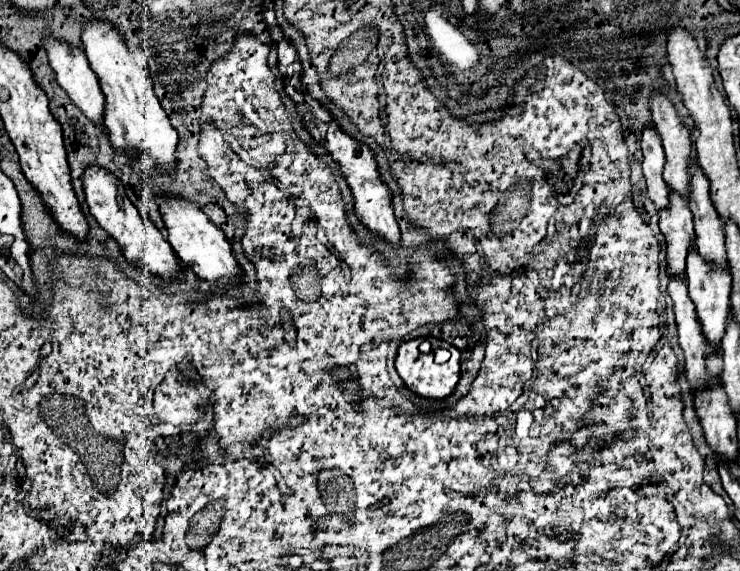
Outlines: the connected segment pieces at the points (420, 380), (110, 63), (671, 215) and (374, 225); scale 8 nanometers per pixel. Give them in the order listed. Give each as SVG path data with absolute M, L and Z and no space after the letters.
M416 338L416 340L410 340L410 342L402 342L398 346L398 356L396 356L396 370L400 374L400 378L404 380L406 388L416 392L418 396L424 396L424 398L446 398L454 392L456 384L458 384L458 378L460 378L460 350L454 348L452 344L444 342L444 340L436 340L436 338L430 338L432 346L434 348L448 348L450 350L450 360L446 364L436 364L434 362L434 352L420 352L420 344L424 342L424 338Z
M88 20L82 26L80 38L82 38L82 48L88 56L90 68L96 72L104 100L106 100L104 126L110 132L112 146L116 150L128 152L132 158L136 156L134 152L144 150L152 156L154 168L162 170L164 174L174 174L178 134L170 126L170 120L166 112L162 110L160 100L154 94L152 76L148 68L136 66L136 62L130 58L122 32L106 20Z
M670 192L670 208L666 212L660 212L660 230L668 242L668 274L684 278L688 248L694 242L694 226L688 200L684 196L678 196L678 192Z
M330 126L328 128L328 136L324 142L326 150L332 154L332 158L340 164L346 182L352 188L352 194L356 198L356 214L360 216L362 224L372 230L374 234L382 236L386 242L390 244L398 244L400 242L400 230L398 230L398 222L394 218L394 208L392 208L392 192L390 188L384 184L384 180L380 178L378 172L378 162L376 162L376 154L362 142L350 138L346 132L342 132L338 126Z

